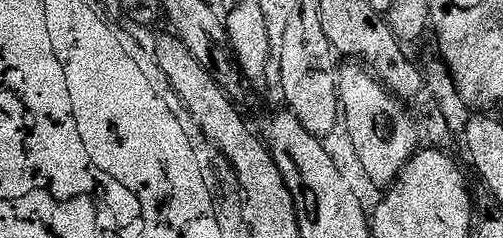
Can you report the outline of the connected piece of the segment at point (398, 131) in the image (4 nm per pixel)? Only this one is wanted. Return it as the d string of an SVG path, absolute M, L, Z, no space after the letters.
M351 61L342 68L338 76L339 106L342 118L347 121L345 131L351 136L353 149L361 159L361 165L365 167L365 173L369 175L375 185L391 185L399 175L407 170L413 156L417 153L419 143L419 131L411 120L412 112L405 106L403 100L395 98L370 71L364 69L358 62Z

